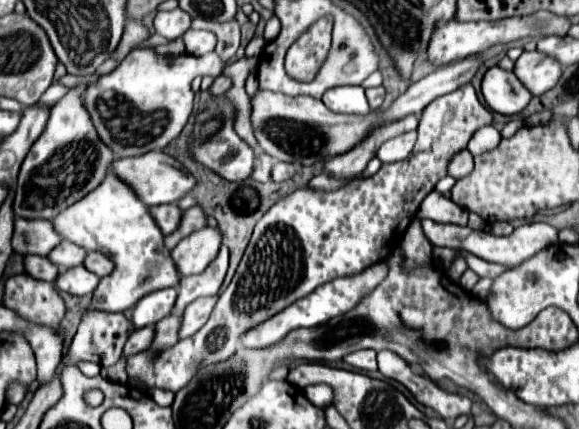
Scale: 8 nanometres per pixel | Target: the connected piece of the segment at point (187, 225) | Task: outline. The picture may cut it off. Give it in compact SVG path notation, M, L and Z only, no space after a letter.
M192 206L192 208L184 210L184 214L182 214L182 220L180 220L178 228L176 228L170 236L166 236L166 238L164 238L166 248L168 248L168 250L172 250L172 248L182 240L182 238L190 236L192 232L196 232L196 230L200 230L200 228L204 228L204 226L206 226L206 214L202 212L202 208Z

